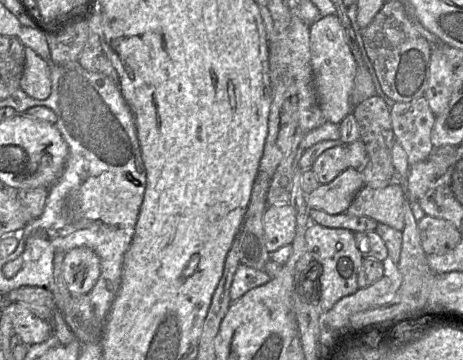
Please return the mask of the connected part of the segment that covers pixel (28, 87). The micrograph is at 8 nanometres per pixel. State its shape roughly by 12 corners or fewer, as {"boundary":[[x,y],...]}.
{"boundary":[[25,47],[20,88],[45,100],[51,93],[50,61]]}

